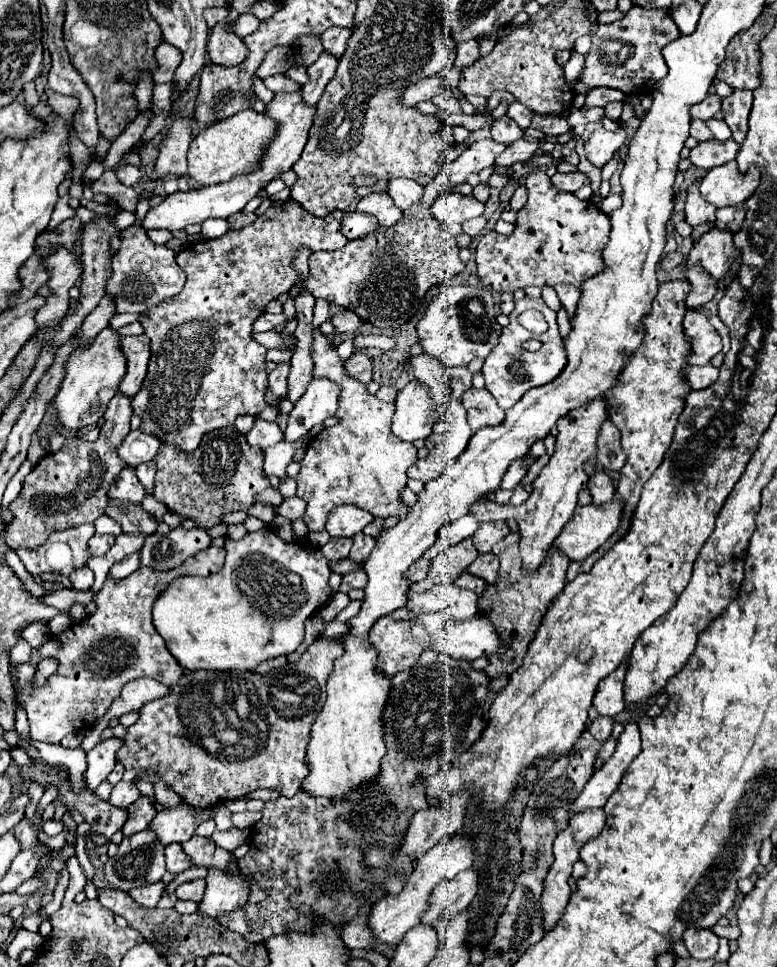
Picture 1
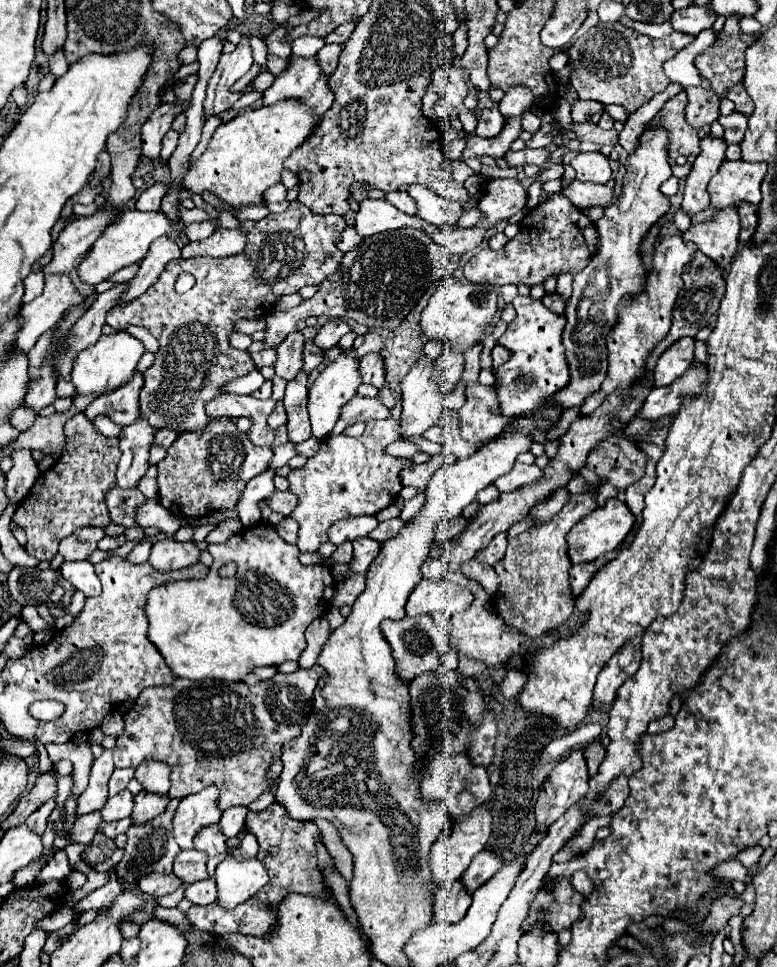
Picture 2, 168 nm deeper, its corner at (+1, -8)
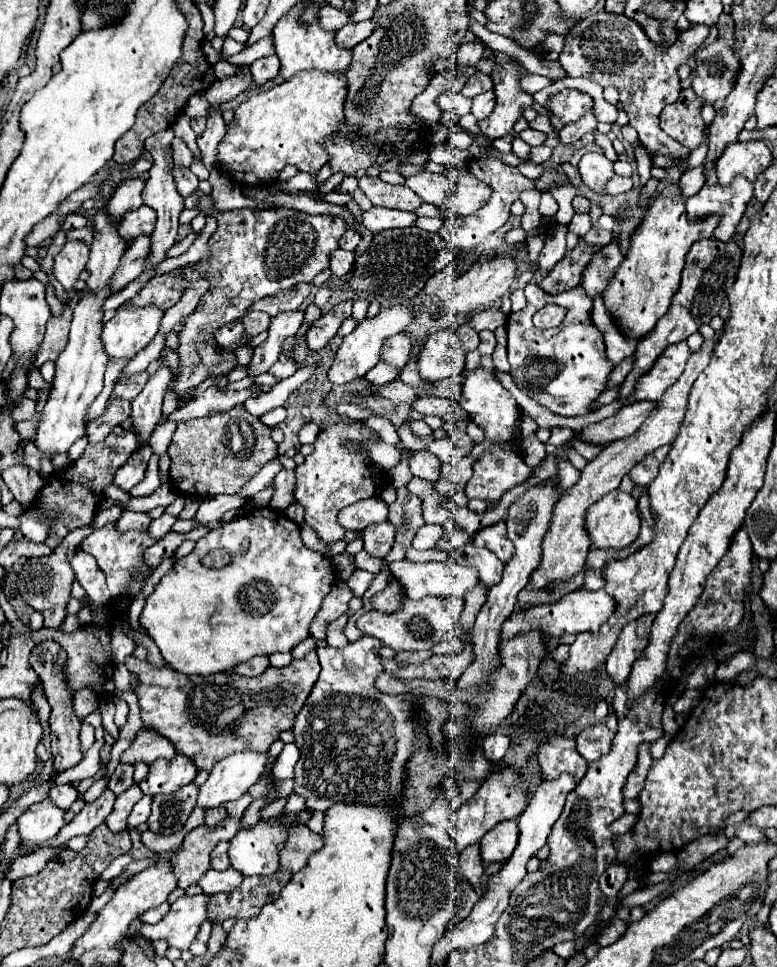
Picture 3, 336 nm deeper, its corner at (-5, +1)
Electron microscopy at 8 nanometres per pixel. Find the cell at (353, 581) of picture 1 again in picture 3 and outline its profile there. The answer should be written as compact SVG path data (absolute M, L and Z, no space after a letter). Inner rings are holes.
M353 571L353 575L347 579L347 585L351 587L351 591L353 591L353 595L355 597L363 597L363 593L369 589L369 585L371 585L371 581L373 581L373 573L369 573L369 571Z

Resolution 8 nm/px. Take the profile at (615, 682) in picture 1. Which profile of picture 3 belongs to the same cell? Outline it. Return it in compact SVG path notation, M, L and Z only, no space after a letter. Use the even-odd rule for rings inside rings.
M643 615L643 619L637 619L635 623L629 623L627 627L623 627L623 631L617 639L617 645L613 647L613 651L605 663L607 675L613 679L615 685L621 685L623 681L627 681L635 659L639 659L639 655L643 655L643 651L649 643L649 637L639 639L637 631L643 629L645 623L651 623L653 619L655 619L655 615Z

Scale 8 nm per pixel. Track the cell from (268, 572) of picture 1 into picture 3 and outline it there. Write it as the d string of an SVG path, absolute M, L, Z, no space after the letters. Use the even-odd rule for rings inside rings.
M269 507L251 509L235 521L211 529L197 541L195 549L187 557L179 559L175 567L163 575L155 585L155 591L147 597L139 623L153 637L171 669L185 675L213 675L219 671L231 671L235 665L245 663L255 655L291 651L295 645L305 641L309 637L309 623L335 581L337 573L331 559L303 545L297 523ZM243 539L249 539L251 545L247 555L239 557L237 553ZM219 545L231 553L231 561L221 569L203 567L199 563L201 557Z

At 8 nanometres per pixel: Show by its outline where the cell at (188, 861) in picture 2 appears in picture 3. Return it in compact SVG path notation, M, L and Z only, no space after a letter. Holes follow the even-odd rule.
M219 841L217 847L211 851L211 867L213 869L223 871L223 869L227 869L231 865L229 859L227 859L227 847L229 847L227 841Z

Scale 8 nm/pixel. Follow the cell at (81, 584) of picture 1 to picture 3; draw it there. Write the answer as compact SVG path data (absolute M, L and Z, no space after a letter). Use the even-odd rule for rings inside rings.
M77 551L71 559L71 567L75 571L75 577L77 581L81 583L81 587L87 591L87 597L91 601L97 601L97 603L107 603L111 599L109 595L109 589L105 585L105 575L103 571L99 569L97 561L85 553L85 551Z

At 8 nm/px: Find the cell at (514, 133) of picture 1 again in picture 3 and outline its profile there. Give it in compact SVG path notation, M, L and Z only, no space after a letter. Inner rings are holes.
M487 91L487 93L481 93L473 99L473 107L471 107L471 113L481 121L481 119L487 119L495 109L495 93L493 91Z

